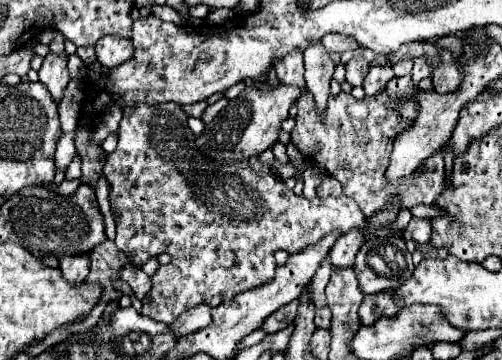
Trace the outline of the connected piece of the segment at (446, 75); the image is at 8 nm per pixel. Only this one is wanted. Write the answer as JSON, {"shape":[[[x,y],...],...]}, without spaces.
{"shape":[[[441,50],[441,64],[433,70],[431,76],[437,93],[454,92],[461,86],[461,72],[455,68],[449,50]]]}

